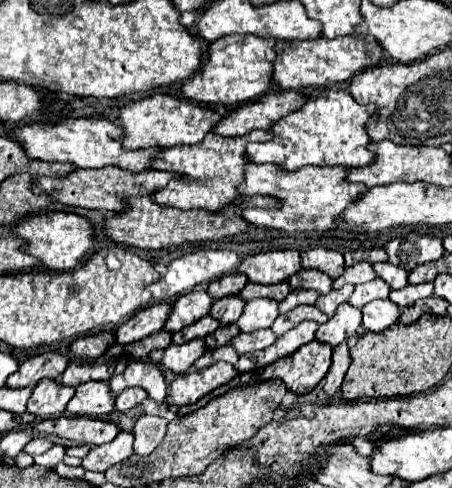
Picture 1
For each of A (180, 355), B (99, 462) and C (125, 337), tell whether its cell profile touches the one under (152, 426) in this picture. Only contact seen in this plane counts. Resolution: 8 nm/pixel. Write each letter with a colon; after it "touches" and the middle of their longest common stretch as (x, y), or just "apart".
A: apart
B: touches (133, 442)
C: apart

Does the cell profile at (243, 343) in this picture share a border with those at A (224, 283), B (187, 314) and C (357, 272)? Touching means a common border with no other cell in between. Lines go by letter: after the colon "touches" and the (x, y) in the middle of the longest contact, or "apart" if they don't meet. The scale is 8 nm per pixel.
A: apart
B: apart
C: apart

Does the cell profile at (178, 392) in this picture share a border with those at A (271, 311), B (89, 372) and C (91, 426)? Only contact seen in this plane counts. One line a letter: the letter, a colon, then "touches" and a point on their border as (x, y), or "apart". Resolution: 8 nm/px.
A: apart
B: apart
C: apart

